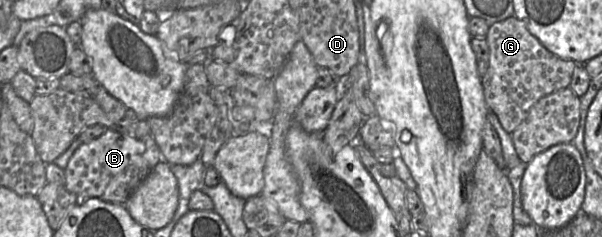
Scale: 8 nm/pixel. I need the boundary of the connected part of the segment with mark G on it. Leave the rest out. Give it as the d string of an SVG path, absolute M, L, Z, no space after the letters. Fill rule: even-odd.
M515 16L492 24L486 38L490 48L490 65L481 78L485 101L504 130L512 134L538 100L569 87L577 63L563 60L547 50Z

